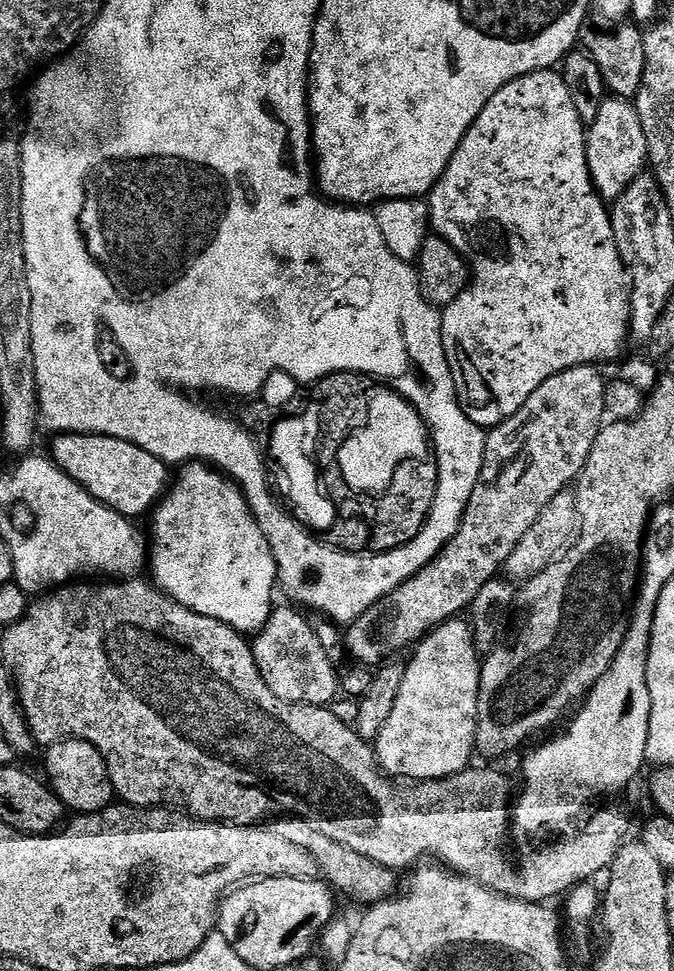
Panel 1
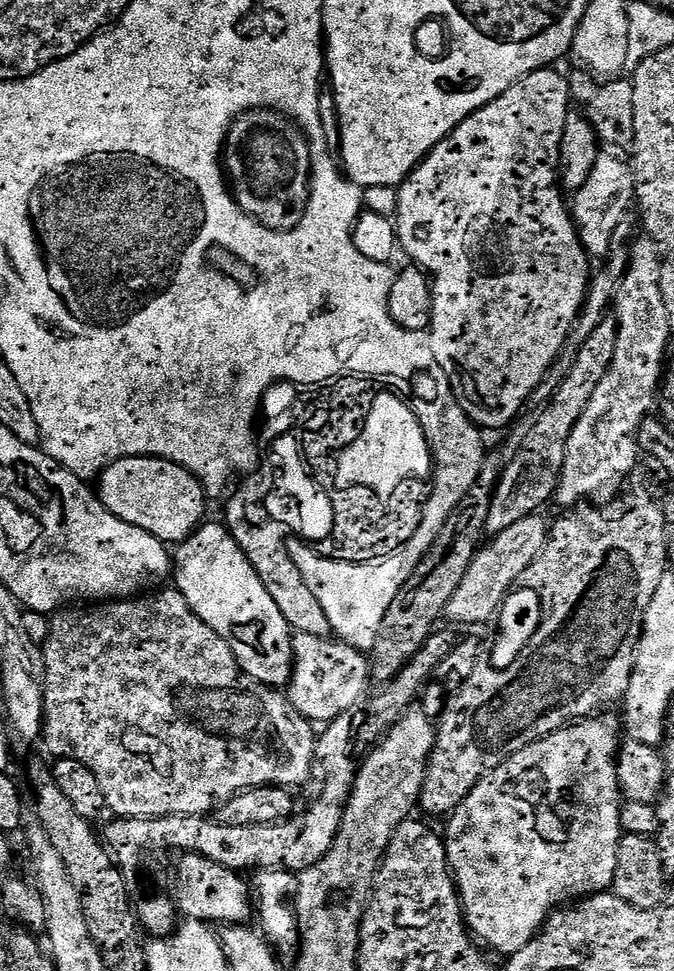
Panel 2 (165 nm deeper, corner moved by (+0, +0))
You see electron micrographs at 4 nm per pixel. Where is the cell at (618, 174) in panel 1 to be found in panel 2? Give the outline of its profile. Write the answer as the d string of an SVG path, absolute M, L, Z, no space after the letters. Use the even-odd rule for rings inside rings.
M602 154L590 170L590 178L571 197L570 211L580 236L580 246L589 257L607 257L614 245L612 238L620 223L625 221L628 207L633 207L636 198L636 178L627 159L619 160L616 156Z

